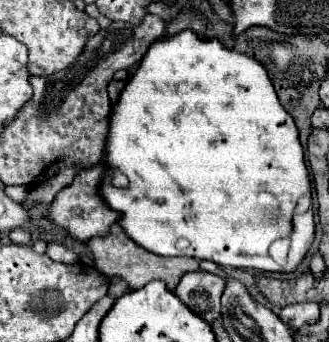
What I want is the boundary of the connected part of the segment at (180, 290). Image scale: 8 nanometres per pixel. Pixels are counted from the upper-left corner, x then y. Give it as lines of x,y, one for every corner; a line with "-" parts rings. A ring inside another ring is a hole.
194,271
180,279
174,293
190,311
194,311
206,323
212,323
220,317
220,297
224,287
226,279
204,271

